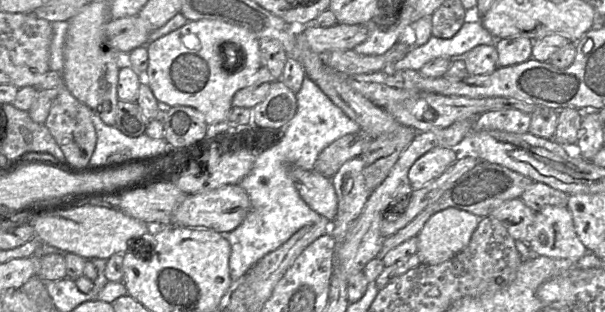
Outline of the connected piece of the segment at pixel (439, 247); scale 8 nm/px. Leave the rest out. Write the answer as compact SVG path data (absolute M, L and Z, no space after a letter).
M447 208L429 218L417 235L421 263L438 265L468 246L480 218L457 208Z

